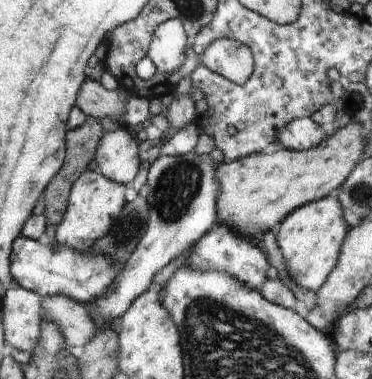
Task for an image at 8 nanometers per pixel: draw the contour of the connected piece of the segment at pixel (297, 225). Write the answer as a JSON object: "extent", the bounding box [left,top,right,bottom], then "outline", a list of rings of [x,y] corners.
{"extent":[276,197,347,291],"outline":[[[325,197],[296,208],[279,225],[276,241],[286,258],[290,277],[305,291],[319,291],[339,263],[340,250],[347,238],[344,207],[340,200]]]}

